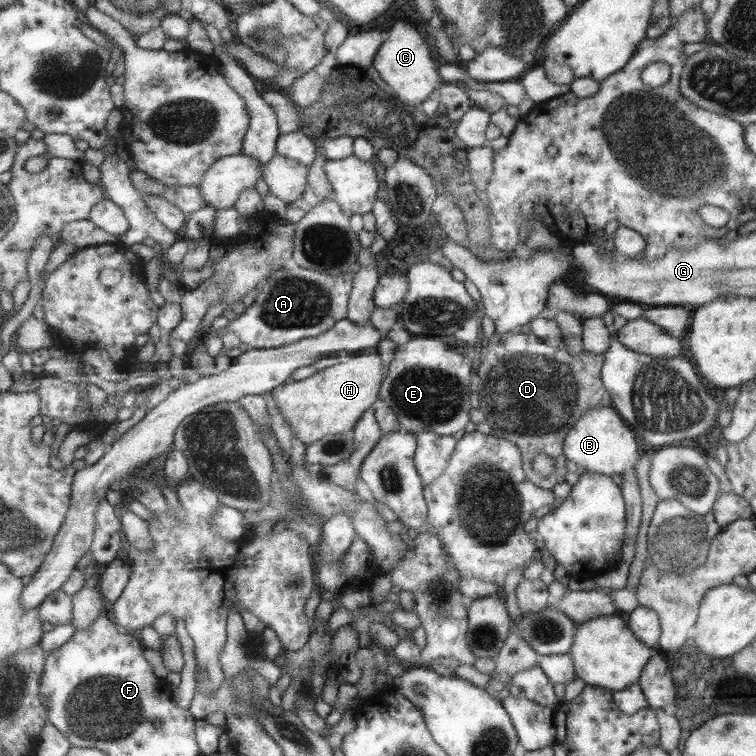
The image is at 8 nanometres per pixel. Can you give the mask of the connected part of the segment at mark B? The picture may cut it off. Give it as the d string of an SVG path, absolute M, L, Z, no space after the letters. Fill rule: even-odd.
M600 406L586 410L578 422L566 432L564 457L574 461L584 472L599 473L608 477L623 475L635 468L645 452L638 444L636 433L626 424L613 406Z

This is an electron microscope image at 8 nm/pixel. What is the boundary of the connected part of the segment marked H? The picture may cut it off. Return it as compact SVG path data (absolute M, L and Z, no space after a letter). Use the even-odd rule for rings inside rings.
M375 349L350 354L348 362L321 370L306 380L286 383L275 391L278 408L292 424L304 445L310 447L329 434L344 434L354 430L360 417L380 398L382 381L387 367Z

